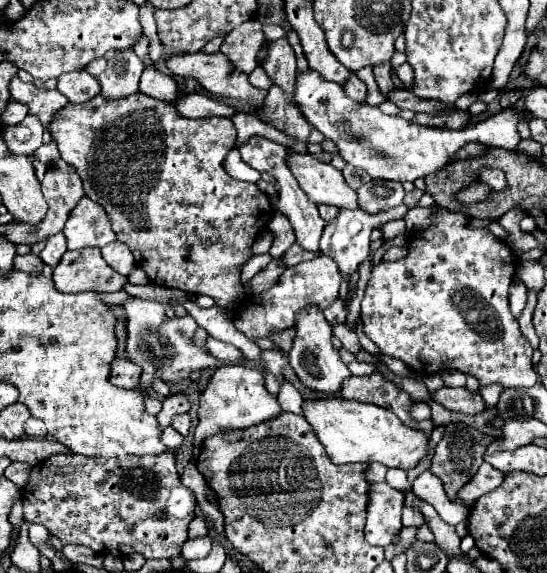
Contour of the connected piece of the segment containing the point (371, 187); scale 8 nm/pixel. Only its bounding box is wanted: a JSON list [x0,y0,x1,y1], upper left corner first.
[357,180,405,214]

